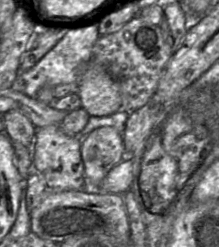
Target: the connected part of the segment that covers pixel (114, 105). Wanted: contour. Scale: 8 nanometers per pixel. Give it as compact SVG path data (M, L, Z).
M93 59L85 67L77 82L77 94L89 116L102 117L115 112L125 112L118 82Z

